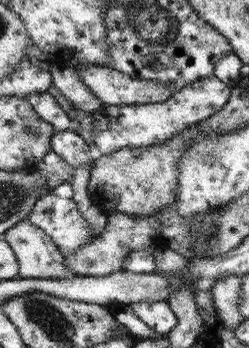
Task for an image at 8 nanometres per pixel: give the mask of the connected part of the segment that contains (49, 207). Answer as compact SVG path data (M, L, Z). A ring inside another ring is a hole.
M56 194L47 195L37 203L29 218L53 235L64 254L75 255L97 237L74 197L68 199Z

